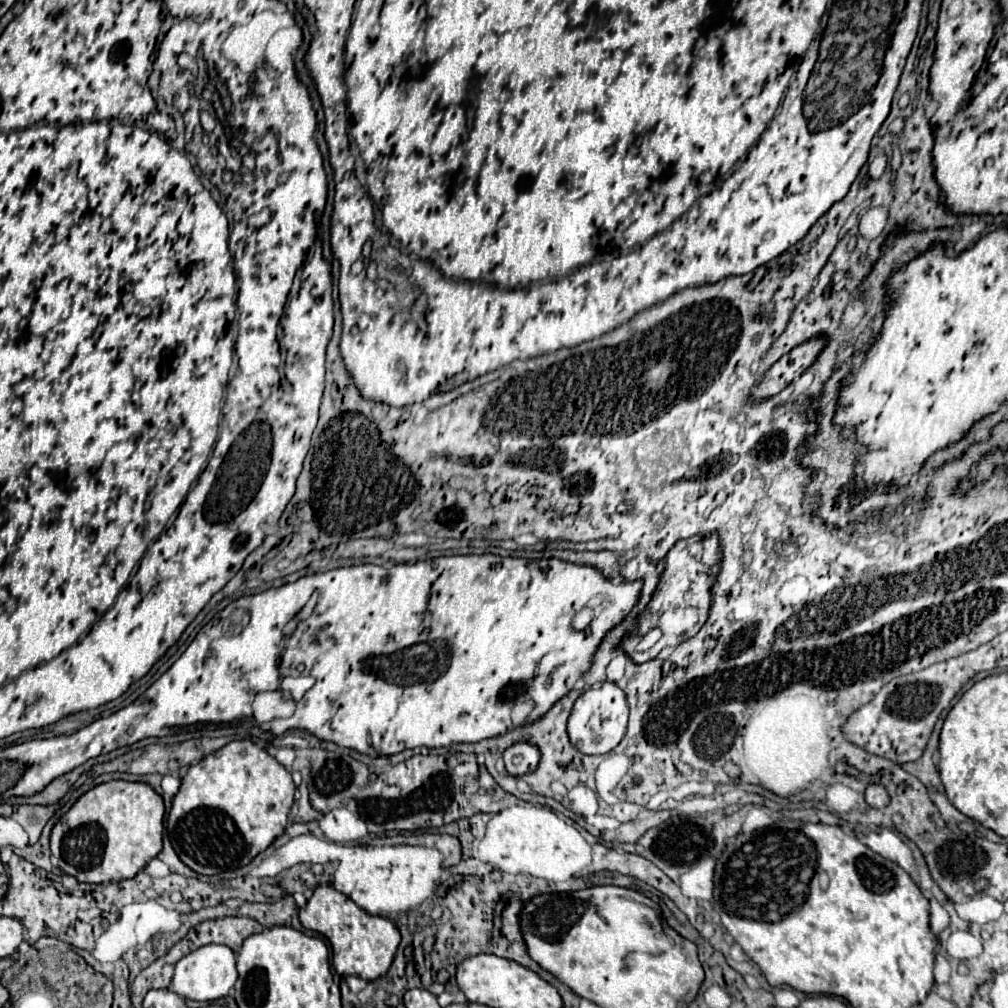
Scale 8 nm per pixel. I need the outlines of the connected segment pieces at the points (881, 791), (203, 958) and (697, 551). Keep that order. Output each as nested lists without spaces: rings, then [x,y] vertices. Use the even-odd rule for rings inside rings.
[[[870,784],[866,788],[866,802],[872,808],[884,808],[884,806],[888,806],[888,802],[890,802],[888,790],[882,784]]]
[[[208,944],[202,946],[190,954],[186,954],[176,966],[174,966],[174,976],[172,976],[172,990],[180,994],[182,998],[190,1000],[200,1000],[200,1002],[212,1002],[218,998],[224,998],[230,988],[234,986],[238,978],[236,972],[236,954],[226,948],[224,944]]]
[[[694,536],[688,540],[676,542],[674,548],[664,556],[664,568],[660,572],[660,582],[656,592],[652,594],[648,606],[640,612],[636,620],[636,628],[630,630],[620,640],[620,650],[626,652],[636,664],[642,664],[642,662],[654,660],[662,648],[678,646],[684,640],[692,638],[706,622],[706,612],[712,600],[710,584],[714,584],[714,576],[718,574],[718,556],[720,556],[720,544],[716,536],[710,536],[706,540],[700,540],[698,536]],[[654,626],[662,630],[662,638],[650,650],[638,654],[636,652],[638,636],[644,636]]]

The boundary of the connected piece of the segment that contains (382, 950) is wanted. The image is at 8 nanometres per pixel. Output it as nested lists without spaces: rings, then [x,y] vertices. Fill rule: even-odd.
[[[318,886],[314,890],[306,908],[300,910],[300,922],[304,928],[322,934],[330,942],[334,954],[332,964],[342,978],[358,976],[370,982],[384,976],[400,944],[400,932],[388,918],[362,912],[362,908],[358,908],[346,894],[338,892],[334,886]]]

